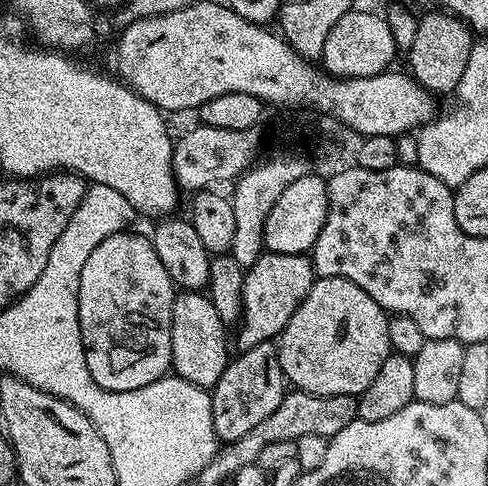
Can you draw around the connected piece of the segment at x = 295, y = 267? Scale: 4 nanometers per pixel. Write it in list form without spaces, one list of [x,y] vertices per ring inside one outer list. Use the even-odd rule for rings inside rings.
[[[269,252],[262,255],[252,267],[245,269],[242,277],[242,307],[236,324],[237,347],[245,350],[281,336],[284,326],[288,326],[300,302],[304,302],[315,279],[314,265],[311,257],[306,254],[297,256]]]

